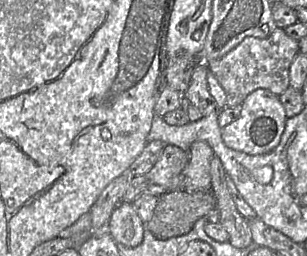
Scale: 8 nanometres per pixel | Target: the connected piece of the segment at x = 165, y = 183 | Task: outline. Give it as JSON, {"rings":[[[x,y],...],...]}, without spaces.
{"rings":[[[165,145],[151,170],[131,177],[123,202],[133,203],[142,194],[157,196],[182,189],[183,170],[188,163],[188,153],[175,145]]]}

